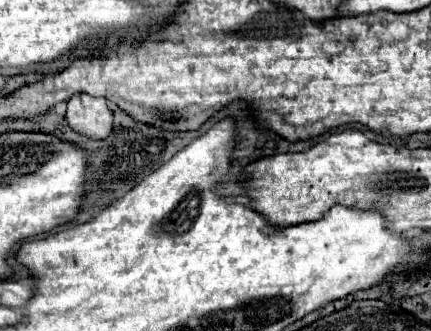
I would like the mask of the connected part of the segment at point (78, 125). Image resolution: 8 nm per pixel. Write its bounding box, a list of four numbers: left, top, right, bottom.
[66,94,112,138]

